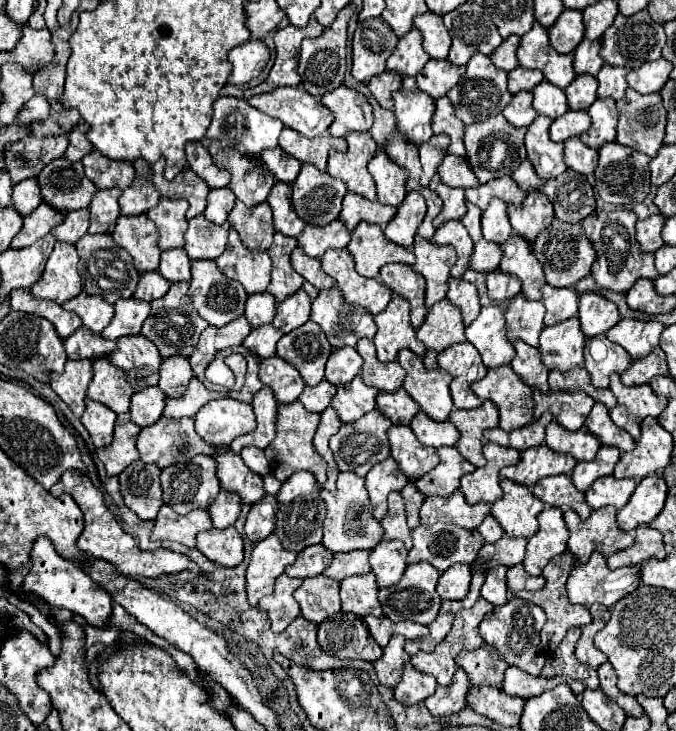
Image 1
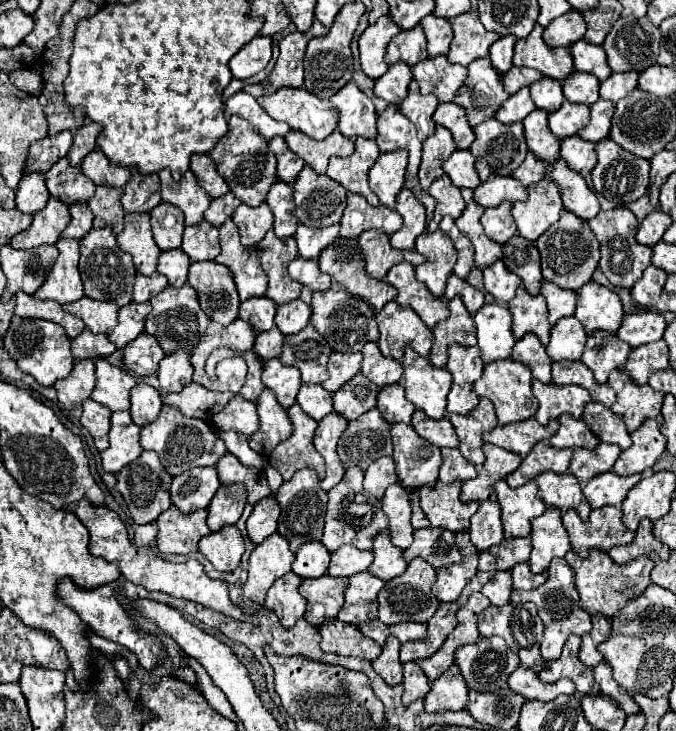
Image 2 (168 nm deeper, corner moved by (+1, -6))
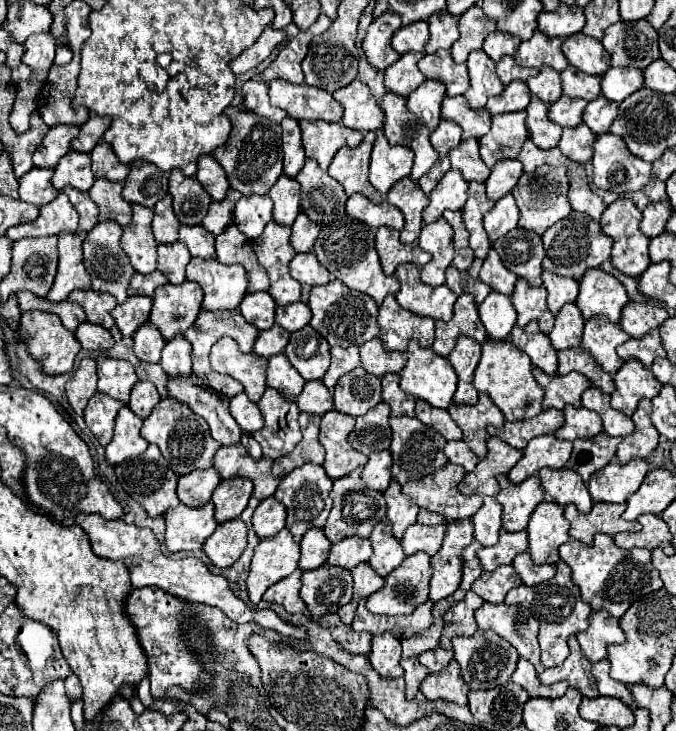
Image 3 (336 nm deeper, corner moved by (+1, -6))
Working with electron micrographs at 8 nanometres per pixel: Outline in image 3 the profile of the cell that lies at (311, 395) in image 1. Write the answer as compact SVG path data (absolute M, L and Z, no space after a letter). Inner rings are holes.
M308 381L298 397L298 407L300 411L322 417L324 413L332 411L332 393L324 387L322 381Z

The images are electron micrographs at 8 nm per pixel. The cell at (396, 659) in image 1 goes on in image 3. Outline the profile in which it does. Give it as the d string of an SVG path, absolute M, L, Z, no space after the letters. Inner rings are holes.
M382 633L372 639L372 651L368 655L372 667L386 679L402 677L400 667L400 641L392 633Z

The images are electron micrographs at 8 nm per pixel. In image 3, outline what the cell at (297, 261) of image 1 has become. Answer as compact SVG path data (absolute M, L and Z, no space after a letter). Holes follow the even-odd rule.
M314 253L296 255L290 263L290 273L296 281L306 285L326 285L330 281L328 269L318 263Z

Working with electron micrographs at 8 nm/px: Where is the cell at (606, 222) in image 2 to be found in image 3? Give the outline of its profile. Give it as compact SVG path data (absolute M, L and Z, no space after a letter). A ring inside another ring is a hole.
M618 199L606 207L600 219L602 231L614 239L612 265L628 277L640 277L650 265L650 239L640 231L642 213L630 199Z

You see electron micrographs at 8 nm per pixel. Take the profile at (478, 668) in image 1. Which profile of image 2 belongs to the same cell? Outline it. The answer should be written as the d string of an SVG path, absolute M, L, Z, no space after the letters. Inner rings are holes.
M480 637L472 645L462 645L454 653L468 689L496 691L506 687L508 675L520 665L518 655L510 651L502 637Z

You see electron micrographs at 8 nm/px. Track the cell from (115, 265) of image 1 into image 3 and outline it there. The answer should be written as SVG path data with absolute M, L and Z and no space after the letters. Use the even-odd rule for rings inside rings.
M106 221L106 223L98 223L84 239L84 267L92 279L92 291L102 291L102 293L110 293L118 299L118 303L124 303L128 293L128 283L134 275L134 267L130 265L126 253L120 247L120 237L122 237L122 227L114 221Z

